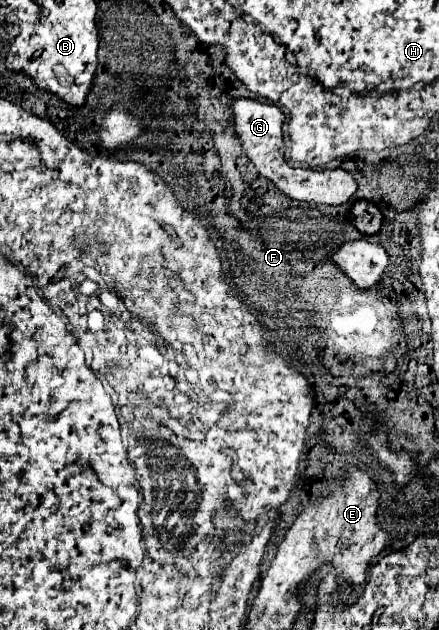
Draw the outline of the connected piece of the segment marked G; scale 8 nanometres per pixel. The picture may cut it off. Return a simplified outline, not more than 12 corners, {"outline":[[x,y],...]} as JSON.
{"outline":[[232,105],[234,131],[258,175],[296,201],[342,205],[358,189],[344,169],[294,169],[284,113]]}

